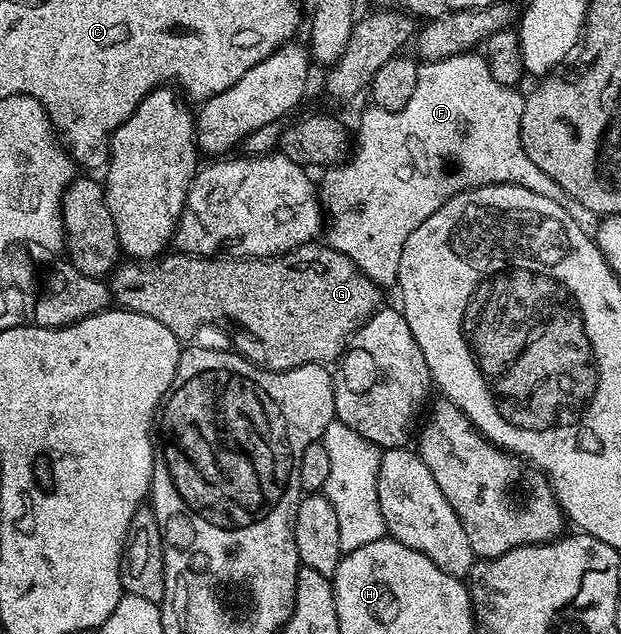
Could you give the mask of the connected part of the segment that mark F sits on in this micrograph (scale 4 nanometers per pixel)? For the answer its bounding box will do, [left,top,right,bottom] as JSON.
[321,50,601,285]

